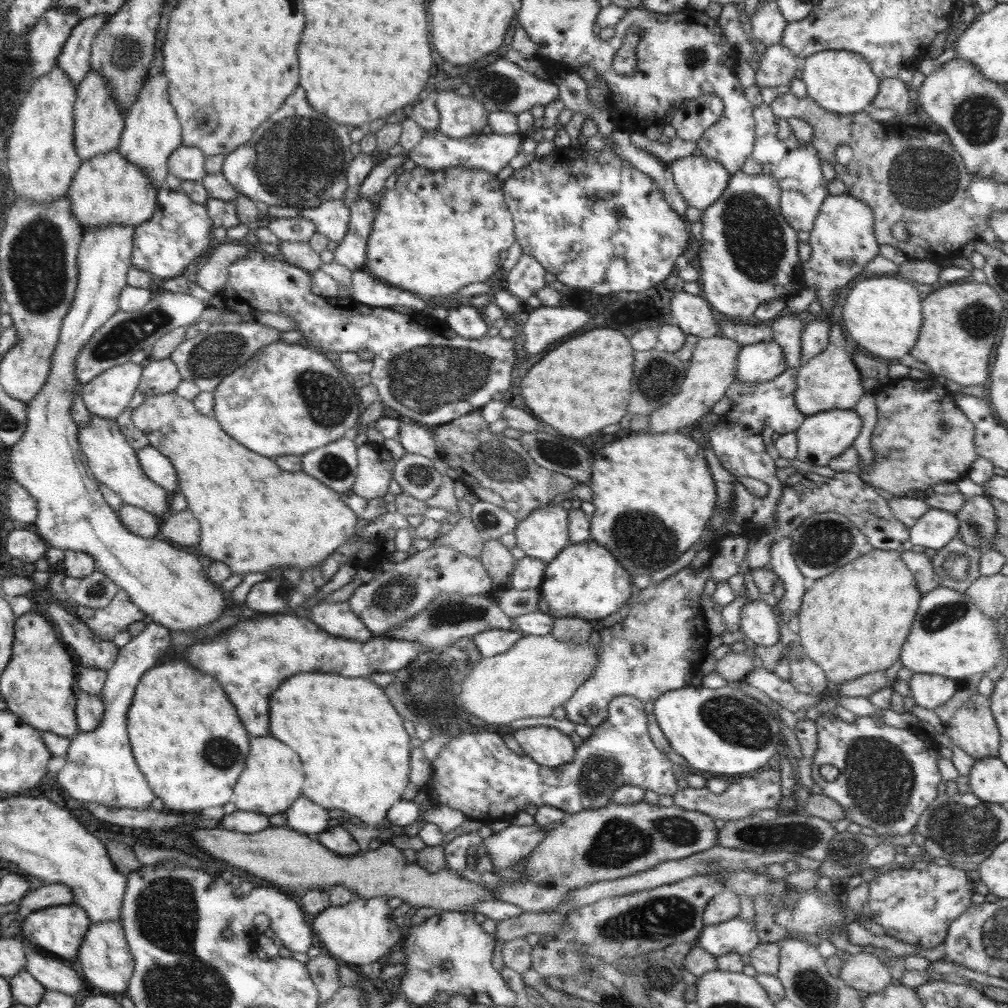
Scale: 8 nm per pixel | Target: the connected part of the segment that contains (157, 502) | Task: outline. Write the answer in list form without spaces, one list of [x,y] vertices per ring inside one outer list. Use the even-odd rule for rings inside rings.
[[[91,415],[89,422],[83,424],[83,426],[77,430],[77,438],[83,456],[86,458],[88,469],[92,472],[92,475],[98,482],[102,482],[104,486],[107,486],[110,490],[116,492],[116,494],[122,498],[124,503],[144,509],[152,513],[152,515],[156,515],[160,520],[165,519],[169,515],[172,498],[171,494],[163,488],[160,488],[160,486],[144,475],[144,472],[138,463],[136,451],[132,446],[128,445],[128,442],[126,442],[124,434],[120,432],[115,419],[105,420],[100,416]]]

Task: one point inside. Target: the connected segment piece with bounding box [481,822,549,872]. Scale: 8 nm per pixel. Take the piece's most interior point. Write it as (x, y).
(511, 844)

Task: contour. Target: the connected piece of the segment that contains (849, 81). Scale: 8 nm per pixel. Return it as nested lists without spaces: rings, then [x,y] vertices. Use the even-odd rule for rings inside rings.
[[[848,50],[819,51],[802,60],[802,81],[806,83],[807,94],[824,110],[834,114],[854,114],[866,110],[880,90],[880,79],[872,73],[868,62],[860,54]]]

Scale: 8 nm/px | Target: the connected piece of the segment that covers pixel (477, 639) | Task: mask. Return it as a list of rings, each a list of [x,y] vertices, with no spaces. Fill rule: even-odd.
[[[490,629],[474,635],[469,642],[476,647],[481,657],[492,657],[512,648],[512,645],[516,644],[516,641],[524,635],[524,633],[520,634],[518,629]]]

